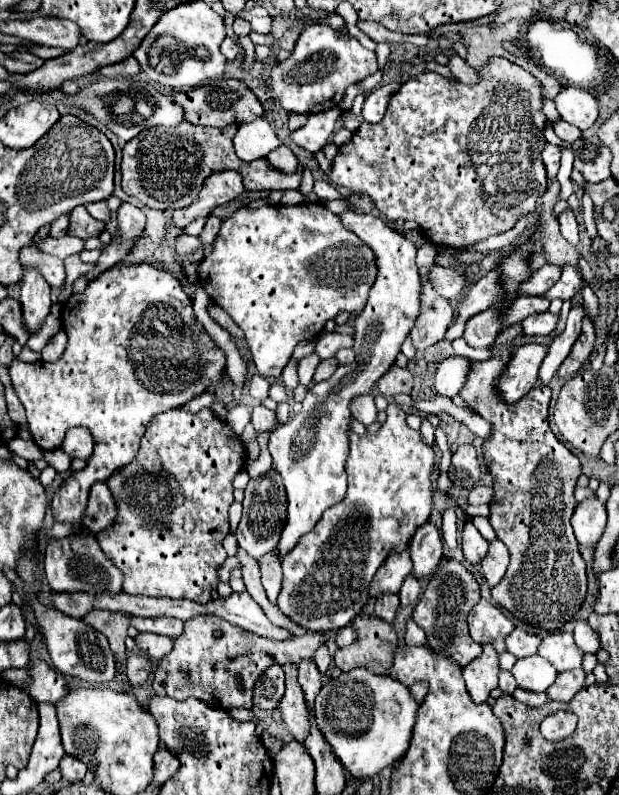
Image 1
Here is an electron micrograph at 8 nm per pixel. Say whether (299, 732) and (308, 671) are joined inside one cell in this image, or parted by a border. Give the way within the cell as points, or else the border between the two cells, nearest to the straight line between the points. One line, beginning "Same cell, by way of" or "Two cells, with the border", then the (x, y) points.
Two cells, with the border (298, 665), (298, 683), (301, 685), (302, 691), (304, 692), (305, 700), (309, 712), (311, 714)

